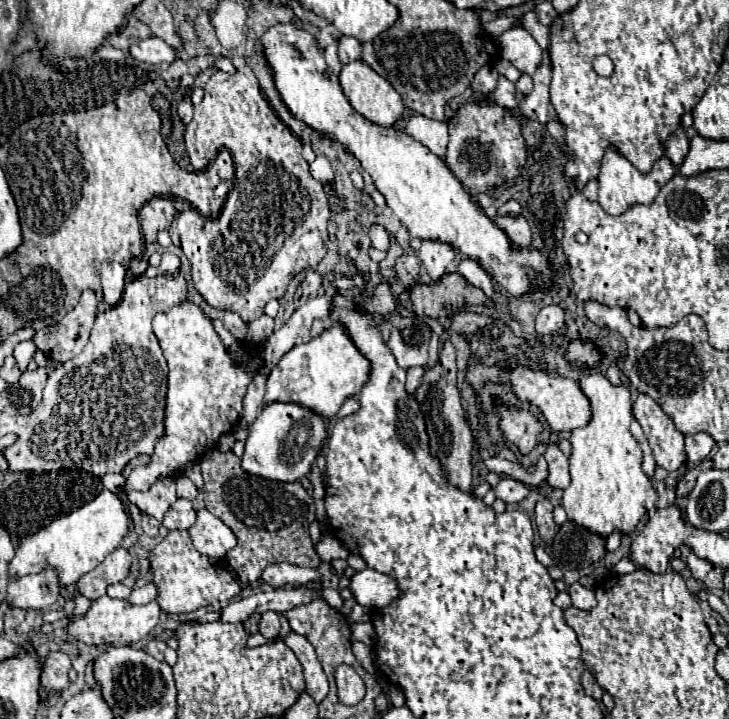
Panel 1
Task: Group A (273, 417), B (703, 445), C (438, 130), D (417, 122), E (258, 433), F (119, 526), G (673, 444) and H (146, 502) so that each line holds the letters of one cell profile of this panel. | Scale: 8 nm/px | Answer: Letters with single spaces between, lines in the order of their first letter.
A E
B
C D
F
G
H

